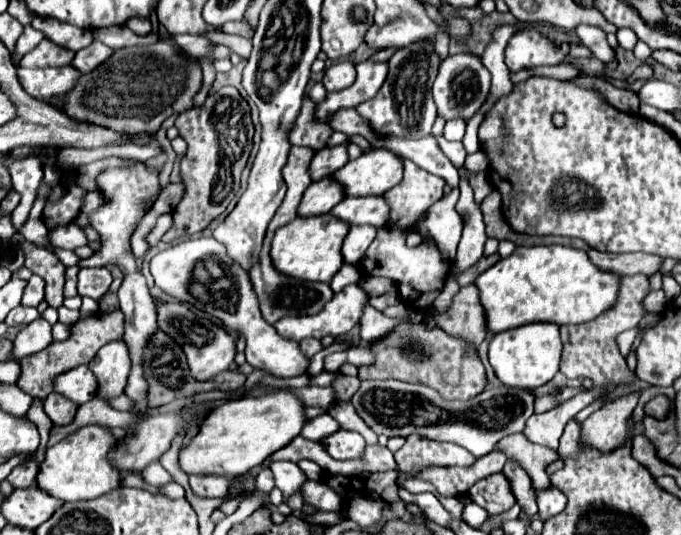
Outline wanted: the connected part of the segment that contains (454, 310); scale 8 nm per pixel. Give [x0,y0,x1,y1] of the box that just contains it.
[431,285,487,349]

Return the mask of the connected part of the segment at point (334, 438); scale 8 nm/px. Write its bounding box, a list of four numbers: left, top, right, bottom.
[321,431,365,459]

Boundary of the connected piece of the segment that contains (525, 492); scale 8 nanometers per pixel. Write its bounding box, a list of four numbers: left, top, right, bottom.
[503,461,537,515]

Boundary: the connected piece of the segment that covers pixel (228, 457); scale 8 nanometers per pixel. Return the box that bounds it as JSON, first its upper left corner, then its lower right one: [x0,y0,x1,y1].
[179,391,305,475]

